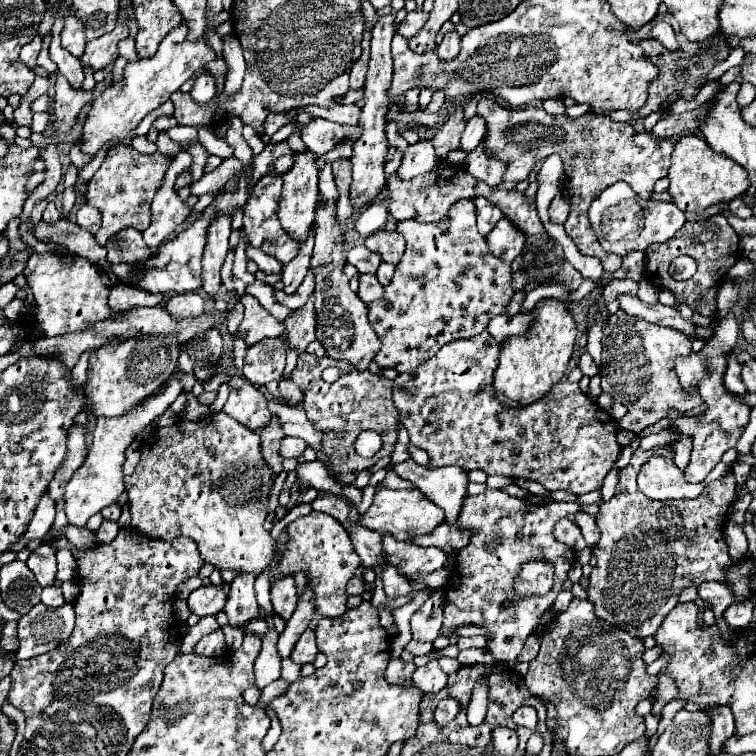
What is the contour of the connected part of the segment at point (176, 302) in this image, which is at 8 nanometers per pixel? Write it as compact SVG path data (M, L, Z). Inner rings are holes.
M177 293L165 303L165 309L175 317L197 317L205 311L205 299L199 293Z

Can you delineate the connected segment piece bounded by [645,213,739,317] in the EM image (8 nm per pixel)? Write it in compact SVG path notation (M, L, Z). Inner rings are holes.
M717 213L705 221L687 221L673 239L661 243L661 245L653 245L647 251L647 269L649 269L649 279L663 289L673 291L673 295L681 301L685 301L687 305L693 305L697 299L703 297L703 303L699 307L699 313L705 317L713 317L715 315L715 289L721 285L721 281L725 279L729 267L739 259L739 235L733 231L733 227L727 223L727 219ZM677 255L689 255L697 261L697 273L687 279L687 281L675 281L669 275L669 265L673 263L673 259Z

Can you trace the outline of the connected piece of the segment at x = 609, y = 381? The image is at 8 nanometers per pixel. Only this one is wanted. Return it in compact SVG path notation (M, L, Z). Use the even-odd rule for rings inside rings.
M621 309L609 317L607 327L603 329L601 387L613 397L613 401L627 405L629 413L619 419L625 431L641 433L647 425L661 421L669 409L691 411L703 403L699 395L683 395L677 373L673 369L673 359L677 355L689 353L691 339L673 327L661 327L657 323L631 317Z

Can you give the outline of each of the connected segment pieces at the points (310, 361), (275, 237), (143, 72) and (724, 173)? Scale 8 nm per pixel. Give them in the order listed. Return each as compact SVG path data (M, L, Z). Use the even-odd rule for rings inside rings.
M301 353L297 367L293 369L293 383L303 391L303 403L307 419L323 433L321 451L327 457L323 465L333 471L333 479L339 485L353 485L357 475L363 469L375 465L381 457L393 453L393 445L397 443L397 409L391 399L393 383L385 377L379 377L371 371L357 371L347 361L333 361L329 357L315 357L311 353ZM337 365L341 375L335 383L325 383L321 373L325 367ZM361 431L375 431L383 437L383 441L391 439L391 445L383 445L377 455L371 459L359 457L355 451L355 439Z
M265 175L265 179L259 179L255 183L255 189L251 191L247 203L245 203L245 213L243 213L243 229L247 233L247 239L253 247L261 249L267 255L277 257L281 265L287 265L299 251L299 243L293 243L289 235L285 235L285 229L281 227L277 219L277 203L281 199L283 191L283 179L277 175Z
M221 11L213 17L207 17L203 37L199 37L195 41L187 39L189 23L183 19L173 31L169 31L169 35L161 41L159 51L151 59L139 59L139 61L129 63L125 67L125 85L123 87L111 85L109 89L103 89L95 97L91 111L87 115L87 121L83 125L83 153L93 157L107 141L117 141L117 139L127 137L129 131L135 129L147 113L151 113L161 103L165 103L169 99L169 95L173 91L177 91L193 73L203 69L209 61L216 60L215 51L207 43L207 35L215 33L217 25L221 25L223 21L229 21L229 19L231 19L229 11Z
M683 135L675 143L667 177L669 177L669 195L673 203L681 211L693 211L693 213L701 213L703 209L719 201L731 201L743 195L749 187L747 171L741 165L733 163L733 159L711 151L705 139L697 135Z

